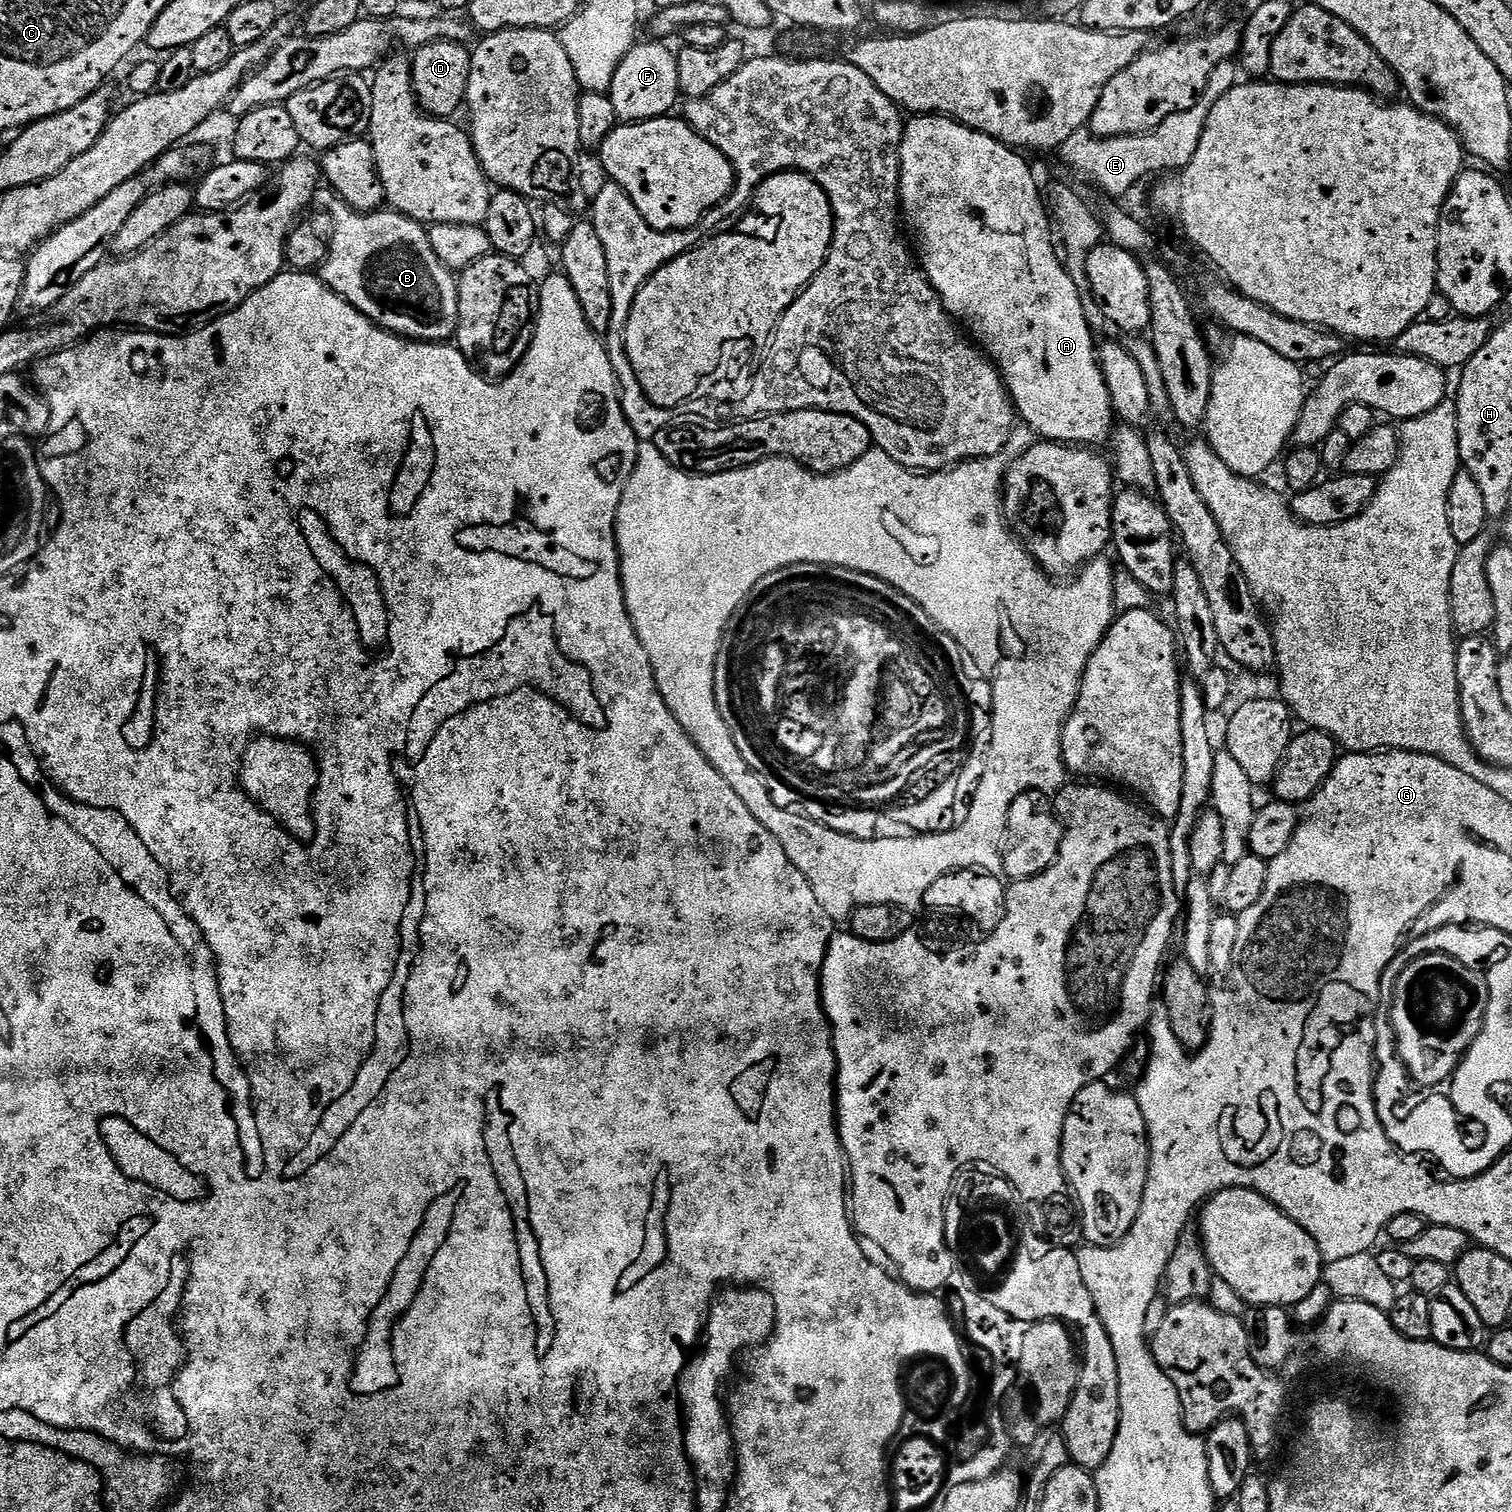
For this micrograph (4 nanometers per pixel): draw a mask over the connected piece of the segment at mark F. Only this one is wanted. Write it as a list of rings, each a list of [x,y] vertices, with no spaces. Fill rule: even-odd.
[[[637,42],[633,44],[632,49],[624,55],[614,74],[610,95],[614,102],[617,121],[656,120],[660,116],[669,115],[673,111],[671,108],[675,106],[676,99],[681,99],[677,53],[671,52],[667,43],[651,43]]]

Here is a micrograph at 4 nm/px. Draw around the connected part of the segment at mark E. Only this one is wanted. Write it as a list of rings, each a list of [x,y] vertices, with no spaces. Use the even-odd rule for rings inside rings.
[[[1232,60],[1222,62],[1218,66],[1214,66],[1214,74],[1210,74],[1210,78],[1206,82],[1206,90],[1200,95],[1198,102],[1194,102],[1194,106],[1190,106],[1190,110],[1170,114],[1170,118],[1166,118],[1154,130],[1144,132],[1141,136],[1115,136],[1109,140],[1103,140],[1101,136],[1093,136],[1087,127],[1079,128],[1077,132],[1070,134],[1070,138],[1066,138],[1066,142],[1058,150],[1058,156],[1066,167],[1081,172],[1088,180],[1093,180],[1108,195],[1105,197],[1120,198],[1116,196],[1126,195],[1143,176],[1185,168],[1190,162],[1190,158],[1194,158],[1194,150],[1198,150],[1198,142],[1202,138],[1202,130],[1206,126],[1206,118],[1210,114],[1214,102],[1218,102],[1218,98],[1222,98],[1231,88],[1236,87],[1237,83],[1237,65]]]

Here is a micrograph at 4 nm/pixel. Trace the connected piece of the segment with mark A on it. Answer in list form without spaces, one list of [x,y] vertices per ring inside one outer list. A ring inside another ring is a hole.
[[[916,114],[911,119],[912,121],[909,119],[904,125],[904,141],[900,143],[900,207],[903,223],[906,225],[907,231],[908,228],[912,231],[912,236],[916,239],[914,256],[919,267],[934,286],[934,290],[941,302],[944,303],[944,308],[948,311],[949,316],[963,325],[967,335],[996,365],[1000,377],[1003,378],[1004,384],[1008,388],[1008,394],[1012,398],[1019,419],[1037,437],[1048,442],[1073,446],[1107,445],[1113,438],[1114,413],[1110,402],[1110,392],[1106,390],[1106,380],[1100,370],[1098,344],[1097,341],[1092,341],[1092,328],[1088,325],[1088,316],[1084,313],[1083,302],[1080,301],[1080,288],[1072,281],[1071,274],[1073,275],[1073,273],[1066,267],[1062,256],[1062,261],[1060,261],[1060,256],[1056,253],[1055,246],[1052,245],[1054,228],[1050,223],[1050,212],[1046,207],[1042,188],[1040,192],[1035,178],[1032,177],[1031,166],[1020,157],[1023,155],[1017,149],[1001,144],[999,140],[995,140],[993,136],[988,136],[984,132],[976,132],[973,128],[967,128],[966,125],[959,124],[957,120],[952,120],[949,116]]]

